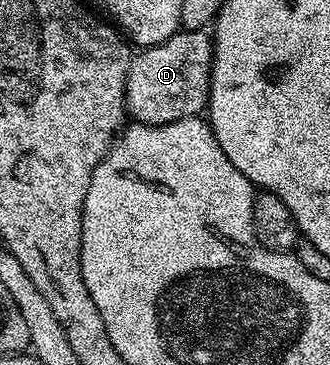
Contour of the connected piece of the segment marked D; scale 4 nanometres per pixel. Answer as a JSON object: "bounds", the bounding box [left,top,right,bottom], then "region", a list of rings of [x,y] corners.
{"bounds":[125,29,214,125],"region":[[[186,29],[158,45],[140,50],[132,58],[125,84],[125,108],[139,125],[166,125],[206,112],[213,70],[214,38],[199,29]]]}

